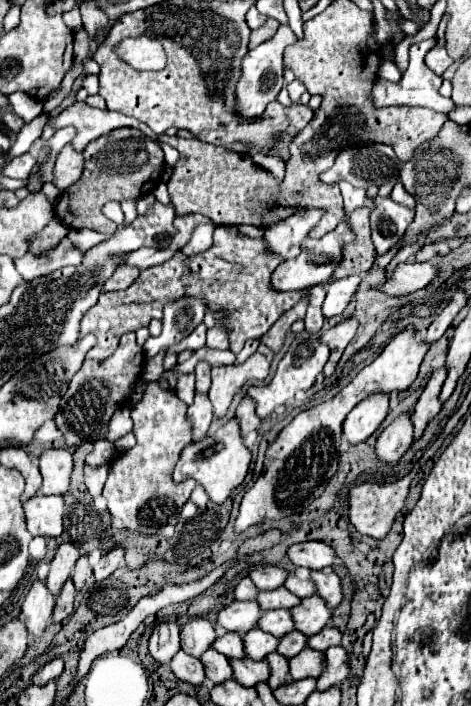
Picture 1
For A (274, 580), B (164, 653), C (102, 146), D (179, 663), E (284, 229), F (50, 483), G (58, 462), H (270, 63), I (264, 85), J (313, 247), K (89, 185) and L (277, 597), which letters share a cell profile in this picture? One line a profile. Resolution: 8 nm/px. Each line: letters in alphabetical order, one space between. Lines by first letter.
A
B
C K
D
E
F G
H I
J
L

